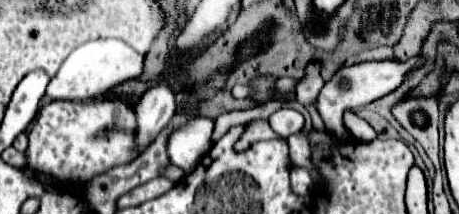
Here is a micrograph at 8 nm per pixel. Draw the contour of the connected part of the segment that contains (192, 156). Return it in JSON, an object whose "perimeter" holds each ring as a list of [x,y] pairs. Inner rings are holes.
{"perimeter":[[[197,117],[187,125],[183,125],[181,129],[173,131],[167,145],[171,163],[179,167],[185,175],[193,173],[203,153],[209,151],[211,133],[213,133],[213,121],[207,117]]]}

